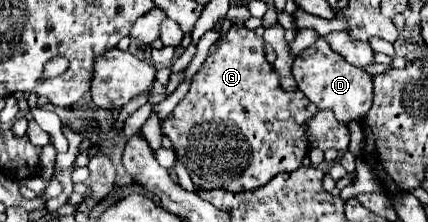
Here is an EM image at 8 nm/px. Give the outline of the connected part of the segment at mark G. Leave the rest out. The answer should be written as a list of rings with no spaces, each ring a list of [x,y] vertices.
[[[231,25],[231,29],[219,37],[215,53],[207,55],[199,73],[193,77],[185,99],[175,107],[173,113],[163,119],[161,131],[173,143],[177,161],[185,165],[195,187],[199,189],[255,189],[265,185],[281,171],[301,167],[307,155],[307,141],[303,141],[303,125],[317,113],[317,107],[307,101],[301,91],[287,93],[279,87],[273,65],[267,63],[263,53],[263,39],[255,31],[243,25]]]

